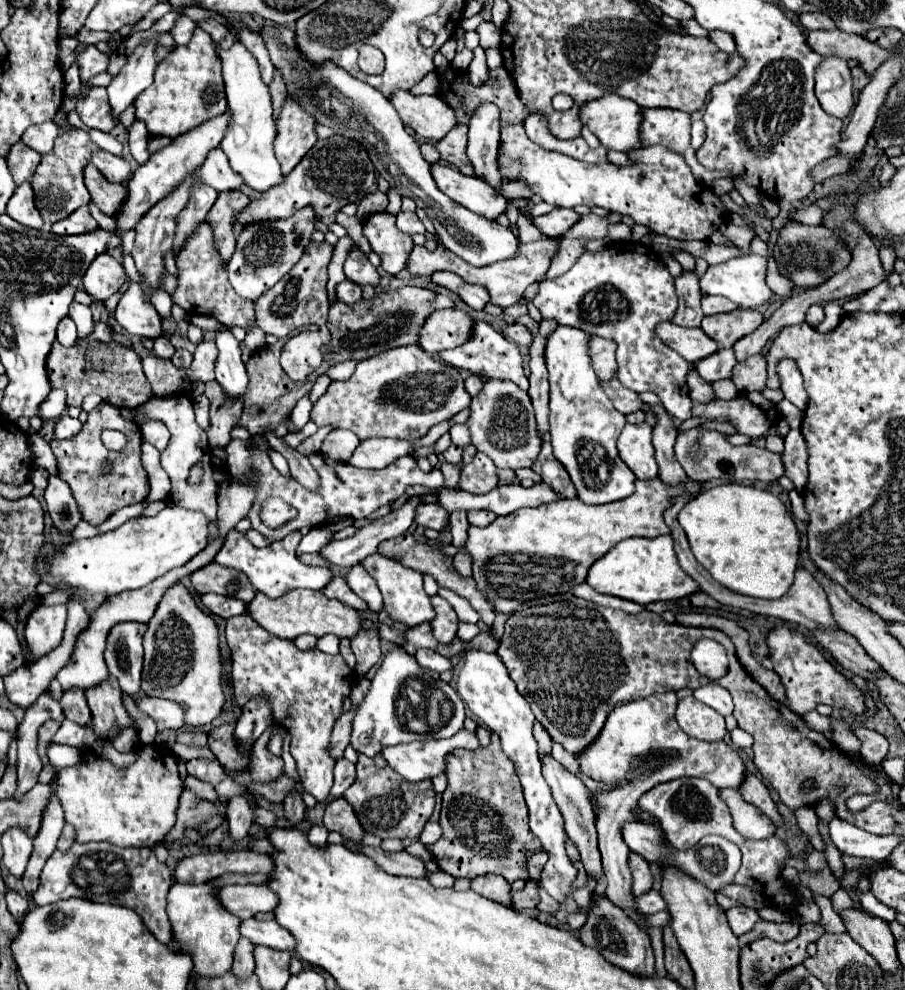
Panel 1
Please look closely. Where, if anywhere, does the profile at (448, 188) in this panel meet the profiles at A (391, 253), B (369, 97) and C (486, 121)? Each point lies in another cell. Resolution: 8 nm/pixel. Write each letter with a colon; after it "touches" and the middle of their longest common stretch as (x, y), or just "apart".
A: apart
B: touches (454, 200)
C: touches (485, 182)

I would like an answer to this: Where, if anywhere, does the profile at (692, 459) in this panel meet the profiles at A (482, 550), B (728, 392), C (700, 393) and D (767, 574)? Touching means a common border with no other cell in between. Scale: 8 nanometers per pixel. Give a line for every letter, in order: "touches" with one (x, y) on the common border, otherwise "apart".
A: touches (695, 479)
B: apart
C: apart
D: touches (738, 482)

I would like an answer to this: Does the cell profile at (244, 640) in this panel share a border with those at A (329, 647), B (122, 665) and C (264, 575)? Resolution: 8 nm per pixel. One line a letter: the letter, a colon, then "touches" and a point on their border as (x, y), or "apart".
A: touches (326, 653)
B: apart
C: apart

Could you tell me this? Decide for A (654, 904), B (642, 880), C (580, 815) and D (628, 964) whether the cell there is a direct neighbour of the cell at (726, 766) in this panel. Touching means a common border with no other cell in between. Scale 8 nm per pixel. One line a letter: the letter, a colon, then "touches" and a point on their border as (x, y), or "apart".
A: touches (633, 909)
B: touches (630, 875)
C: touches (597, 843)
D: touches (626, 913)

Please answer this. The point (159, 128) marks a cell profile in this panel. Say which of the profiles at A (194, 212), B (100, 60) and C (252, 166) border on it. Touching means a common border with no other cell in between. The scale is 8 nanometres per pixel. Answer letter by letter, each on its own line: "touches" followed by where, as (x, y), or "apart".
A: apart
B: apart
C: touches (221, 74)

